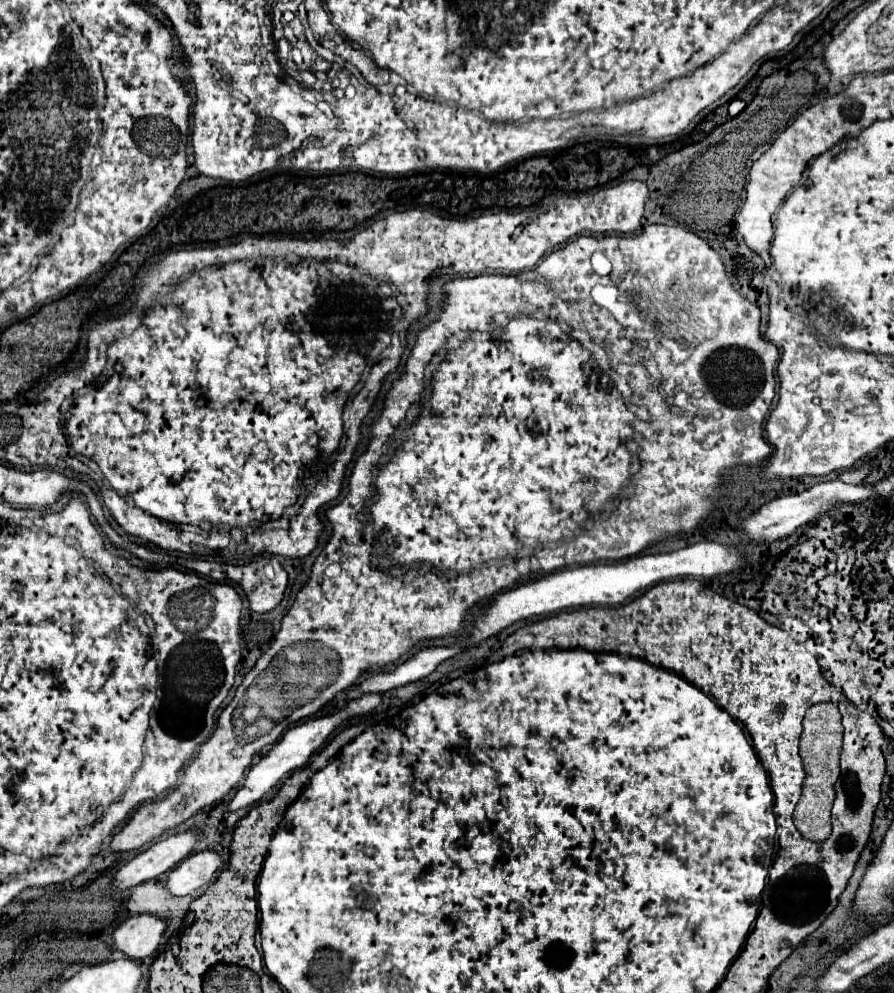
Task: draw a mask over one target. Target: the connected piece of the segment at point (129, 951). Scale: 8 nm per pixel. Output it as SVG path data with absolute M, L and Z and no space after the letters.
M151 914L131 916L115 928L113 946L123 950L133 960L155 956L167 926L167 918L157 918Z

